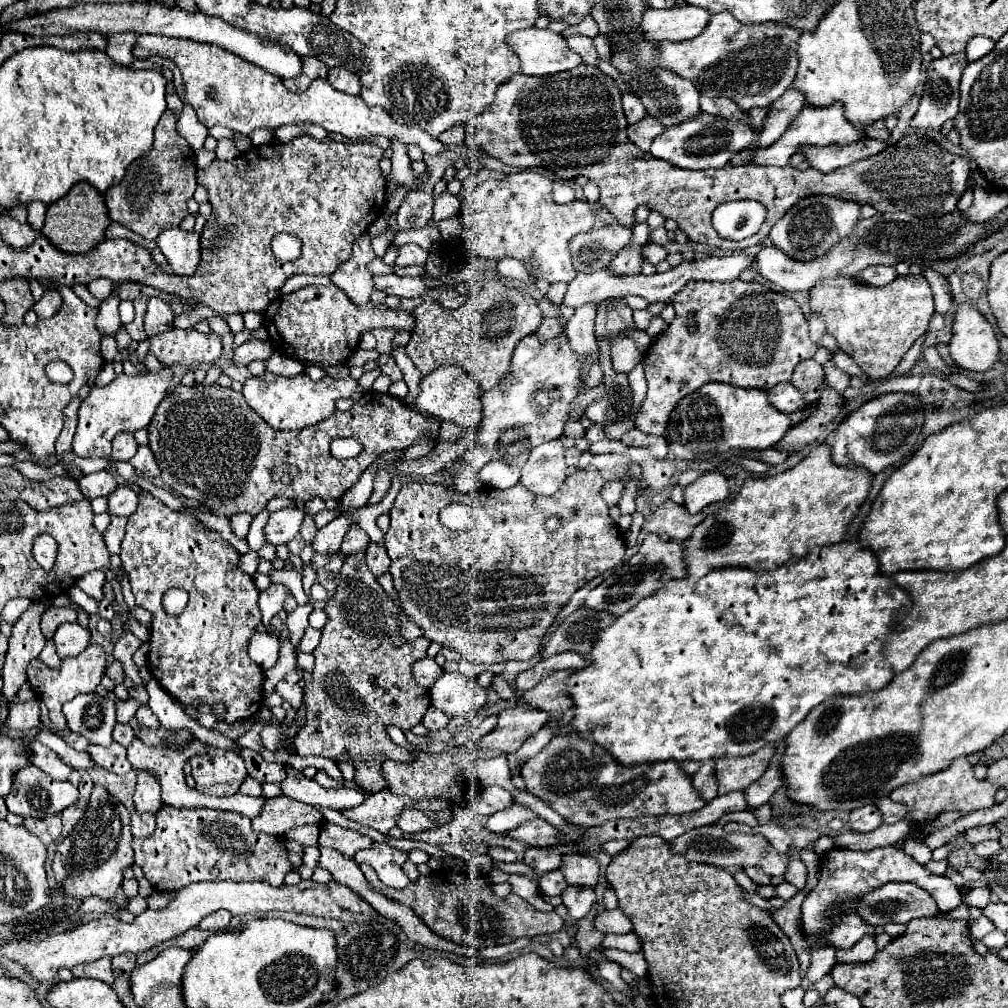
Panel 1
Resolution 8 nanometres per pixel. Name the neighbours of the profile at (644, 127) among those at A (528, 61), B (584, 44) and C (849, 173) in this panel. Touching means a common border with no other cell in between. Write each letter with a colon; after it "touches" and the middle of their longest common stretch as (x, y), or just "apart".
A: apart
B: apart
C: touches (632, 142)

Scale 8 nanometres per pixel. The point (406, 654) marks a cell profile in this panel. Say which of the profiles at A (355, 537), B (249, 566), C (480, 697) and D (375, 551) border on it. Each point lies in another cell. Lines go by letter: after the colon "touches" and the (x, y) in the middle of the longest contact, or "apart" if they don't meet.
A: touches (356, 553)
B: apart
C: touches (429, 697)
D: touches (369, 568)

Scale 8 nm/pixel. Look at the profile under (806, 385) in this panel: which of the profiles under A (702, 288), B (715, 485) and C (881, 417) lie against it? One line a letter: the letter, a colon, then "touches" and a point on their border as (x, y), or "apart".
A: touches (798, 364)
B: apart
C: apart

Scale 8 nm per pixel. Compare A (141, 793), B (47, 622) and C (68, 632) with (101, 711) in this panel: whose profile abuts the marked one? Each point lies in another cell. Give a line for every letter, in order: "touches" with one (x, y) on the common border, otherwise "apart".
A: apart
B: apart
C: apart

